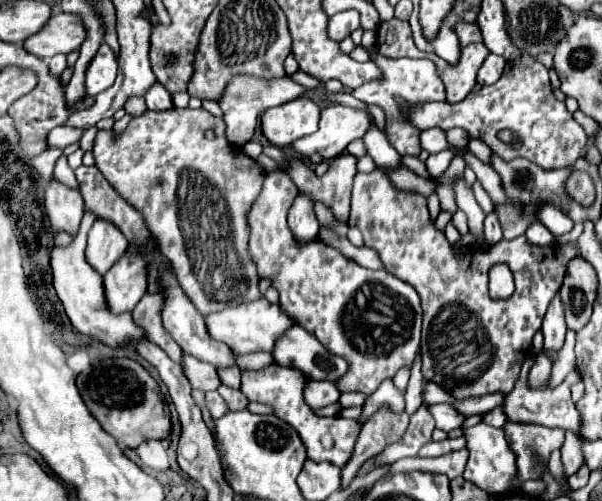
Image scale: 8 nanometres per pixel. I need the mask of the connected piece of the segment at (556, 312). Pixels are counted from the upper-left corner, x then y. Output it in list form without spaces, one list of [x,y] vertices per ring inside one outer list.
[[[555,296],[555,300],[551,302],[551,308],[547,310],[545,318],[543,318],[543,328],[541,328],[543,336],[545,336],[545,346],[543,350],[545,352],[555,352],[559,354],[559,350],[563,348],[565,344],[565,332],[567,332],[567,326],[565,326],[565,318],[563,318],[563,306],[561,306],[561,300],[559,296]]]

